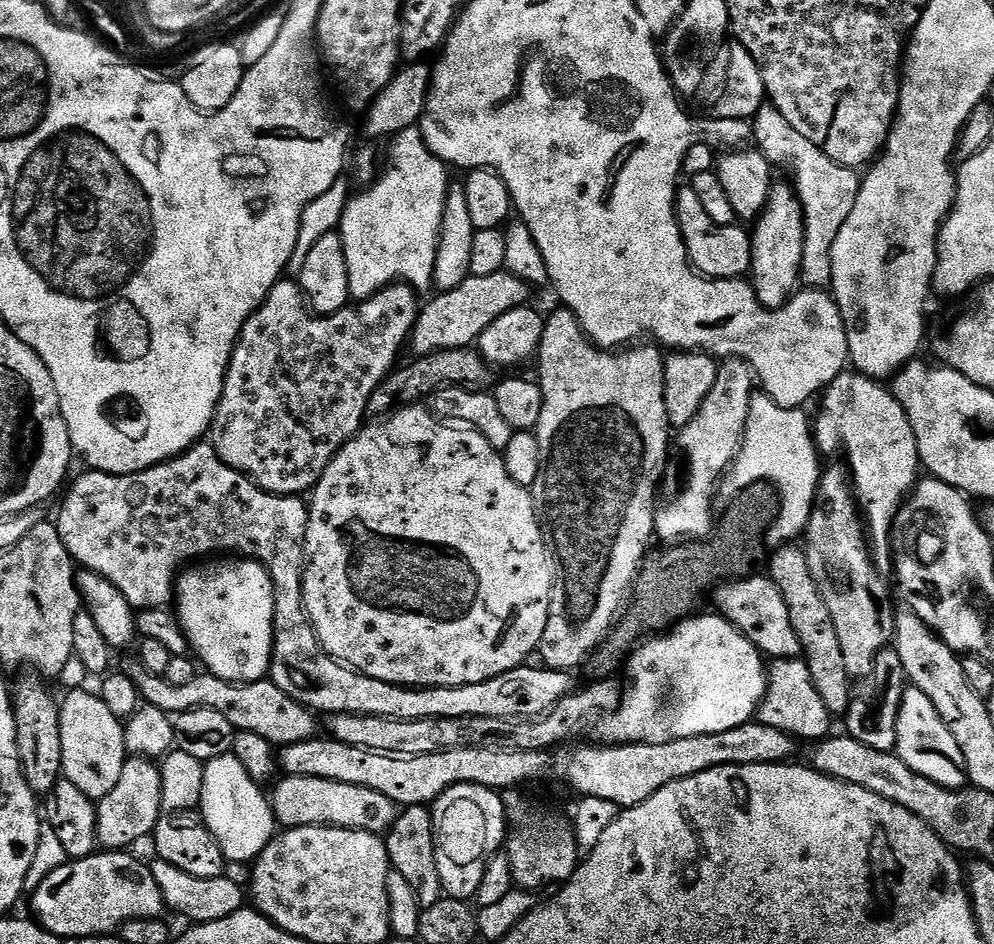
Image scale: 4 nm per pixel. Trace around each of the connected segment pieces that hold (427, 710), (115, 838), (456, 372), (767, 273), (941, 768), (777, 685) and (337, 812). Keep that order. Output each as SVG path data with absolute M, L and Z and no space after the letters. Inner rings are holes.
M201 442L195 444L193 448L189 448L187 452L182 453L181 456L174 457L173 460L167 460L164 464L159 464L153 468L147 468L144 472L135 472L134 474L126 474L125 476L115 476L114 474L106 474L105 472L98 472L95 470L85 471L85 476L80 476L76 481L71 481L70 487L67 489L68 497L64 500L64 505L60 508L60 520L55 521L56 529L60 531L62 542L66 542L66 550L71 554L73 561L81 569L93 572L94 574L102 574L102 578L106 578L114 586L118 586L118 590L122 590L122 594L128 599L128 603L132 605L133 609L141 610L145 608L168 608L174 600L174 585L178 579L178 573L189 562L199 561L201 558L212 558L217 554L235 554L240 558L251 558L263 564L272 574L272 581L276 587L276 641L272 647L272 666L270 669L270 679L273 684L277 684L282 691L290 698L294 698L305 708L311 710L313 713L331 714L334 712L349 712L351 715L358 716L381 716L382 718L390 718L391 720L441 720L442 718L502 718L503 720L531 720L539 718L551 712L553 706L559 703L564 696L569 696L574 691L574 685L567 671L557 670L547 666L539 666L540 668L528 668L529 666L521 666L510 670L501 676L490 678L486 682L478 682L477 684L467 684L466 686L454 686L453 688L405 688L403 684L387 684L378 678L370 678L369 676L361 676L353 669L343 665L338 660L333 660L327 652L320 646L320 639L316 636L316 631L312 629L312 623L308 621L308 614L304 610L304 565L306 557L304 554L304 543L306 542L306 530L308 529L308 510L309 505L303 504L303 499L300 496L275 496L273 492L268 492L264 488L259 488L254 481L248 476L244 476L238 470L234 470L230 466L226 466L226 462L222 462L222 458L218 458L218 454L214 451L211 443Z
M133 756L125 761L122 777L114 788L97 805L97 843L107 851L119 851L132 843L147 839L155 831L163 815L162 778L159 765L142 756Z
M471 347L456 348L453 352L431 352L428 356L421 356L413 361L409 368L401 367L393 371L392 375L380 385L380 389L372 395L368 403L368 416L373 421L379 422L402 408L419 405L445 386L491 393L498 383L493 365Z
M773 183L764 213L751 229L752 271L750 283L763 308L775 310L784 307L798 291L801 283L804 220L803 208L791 183Z
M915 686L905 687L904 690L900 717L896 723L894 752L902 758L902 762L906 762L906 766L910 766L910 770L914 770L914 774L922 774L922 778L930 778L930 782L938 786L960 790L969 783L966 758L962 758L962 749L954 739L954 734L950 734L950 726L946 726L946 722L942 722L942 714L934 710L934 702L930 702L930 698L926 698L926 694L922 694L922 690L918 690Z
M803 659L778 660L770 668L770 691L758 713L759 723L774 726L797 741L819 742L833 731L834 717L826 710L812 681L812 675ZM829 731L829 732L828 732Z
M285 775L283 779L284 781L270 792L272 812L281 829L318 826L387 834L397 820L398 805L386 798L386 794L378 794L378 790L370 790L366 786L350 786L346 782L330 782L326 778Z

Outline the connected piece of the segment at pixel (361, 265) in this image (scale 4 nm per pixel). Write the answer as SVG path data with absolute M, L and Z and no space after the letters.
M419 127L402 130L397 136L391 137L390 144L392 149L388 152L388 164L392 168L384 168L361 196L353 195L340 219L338 231L342 238L342 246L346 250L350 297L356 302L368 300L375 292L380 292L397 282L408 284L417 290L433 287L434 258L440 241L442 214L446 210L450 168L426 146Z

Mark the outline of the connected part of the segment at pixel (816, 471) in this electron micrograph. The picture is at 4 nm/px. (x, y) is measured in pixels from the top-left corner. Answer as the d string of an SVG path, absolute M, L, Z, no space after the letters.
M765 393L753 395L743 446L721 483L721 495L731 498L754 484L772 484L780 496L779 516L766 535L769 547L795 541L807 531L820 486L822 463L811 419L799 409L778 407Z

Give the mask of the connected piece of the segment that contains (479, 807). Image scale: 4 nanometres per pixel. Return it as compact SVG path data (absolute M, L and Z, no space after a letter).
M477 784L448 788L434 801L432 820L436 824L436 861L445 897L471 901L486 878L486 868L506 844L510 827L500 792Z

